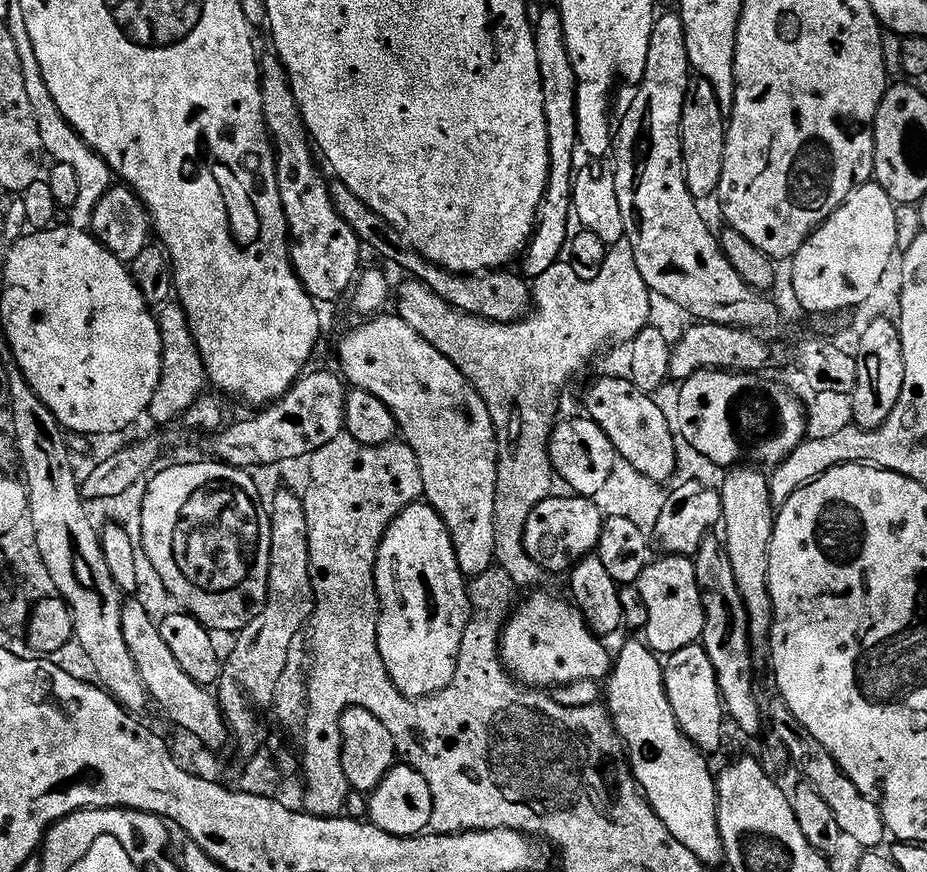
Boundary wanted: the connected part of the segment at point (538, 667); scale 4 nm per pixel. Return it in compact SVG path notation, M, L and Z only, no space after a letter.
M567 587L558 589L556 596L536 591L540 590L529 591L532 593L515 605L504 625L504 635L500 637L504 667L527 687L552 690L556 684L557 693L570 692L584 682L603 681L610 663L610 648L600 637L601 629Z

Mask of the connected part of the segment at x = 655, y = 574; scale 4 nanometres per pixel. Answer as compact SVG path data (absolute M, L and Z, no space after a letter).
M671 550L653 551L638 575L636 589L642 598L644 623L652 651L662 658L682 654L687 648L695 648L704 638L702 602L698 598L696 560Z

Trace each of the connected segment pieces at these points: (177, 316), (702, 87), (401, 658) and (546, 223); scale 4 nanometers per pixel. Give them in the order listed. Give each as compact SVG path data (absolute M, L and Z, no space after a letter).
M175 299L167 300L155 309L154 315L162 334L164 369L160 375L158 390L154 390L154 398L150 402L147 415L153 416L160 424L168 424L171 420L179 421L185 412L190 411L202 399L206 392L204 387L209 387L210 381L182 305Z
M693 79L686 94L686 110L682 114L682 142L686 178L693 196L703 198L717 191L722 178L724 146L726 143L726 118L720 109L718 94L710 81Z
M427 502L402 510L376 551L376 645L404 696L432 696L450 686L470 615L468 593L443 516Z
M548 8L540 17L535 17L534 31L536 33L536 49L538 50L538 66L542 74L542 90L544 91L544 113L548 123L548 149L552 151L552 171L548 177L548 193L544 195L544 202L540 209L536 231L523 253L523 275L535 278L546 274L550 266L554 266L566 252L566 240L564 244L564 180L560 175L564 172L564 160L572 156L572 151L578 148L578 77L572 70L572 54L568 51L568 35L566 34L566 22L561 9Z

